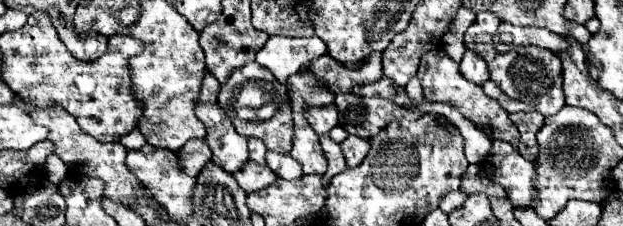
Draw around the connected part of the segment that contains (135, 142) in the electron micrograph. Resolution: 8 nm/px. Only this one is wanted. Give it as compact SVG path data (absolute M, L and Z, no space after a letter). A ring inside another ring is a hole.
M131 131L131 133L123 135L119 139L119 143L123 143L127 149L139 149L147 143L147 139L145 139L145 135L141 135L141 131Z

